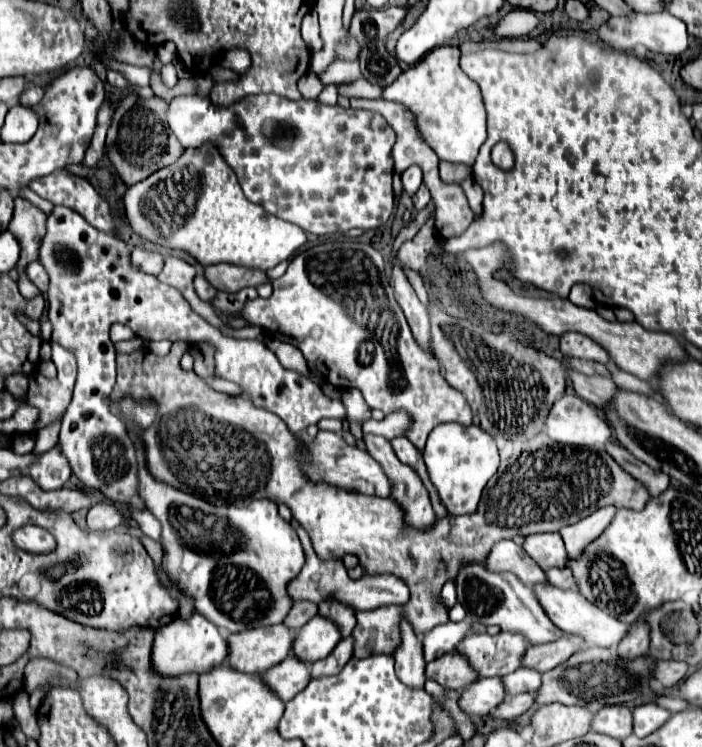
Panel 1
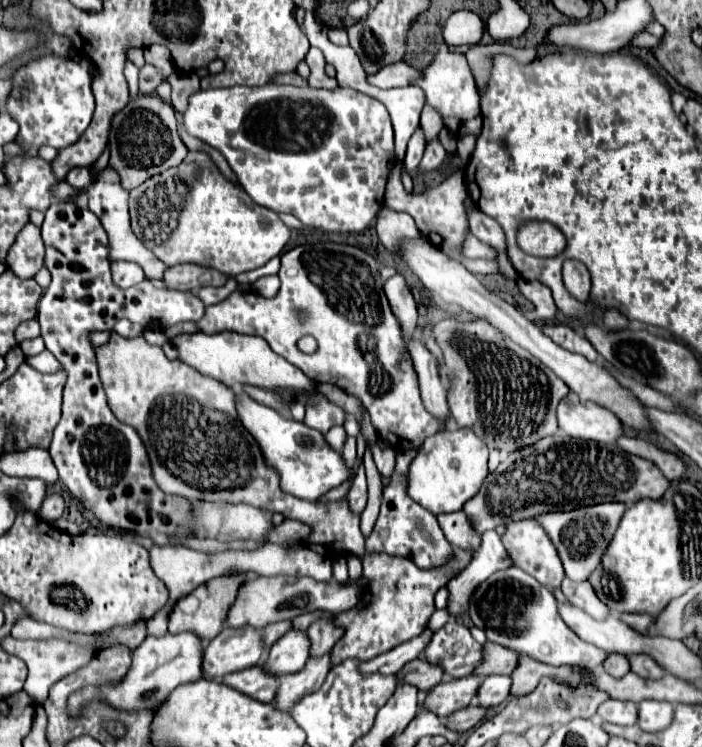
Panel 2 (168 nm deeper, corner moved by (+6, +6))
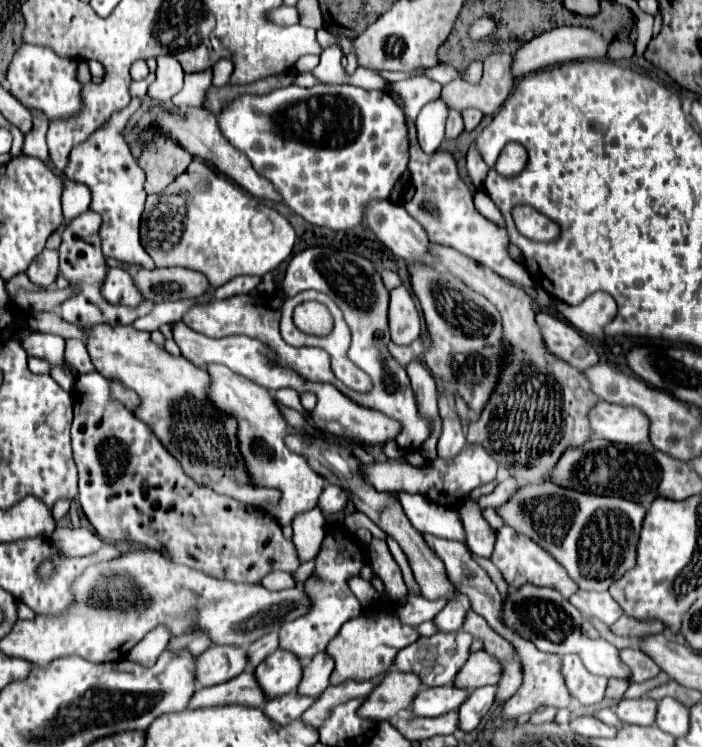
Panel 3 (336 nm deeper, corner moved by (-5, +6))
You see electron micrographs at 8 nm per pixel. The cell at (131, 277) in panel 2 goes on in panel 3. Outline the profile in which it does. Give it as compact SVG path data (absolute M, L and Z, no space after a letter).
M126 269L108 271L108 279L104 283L104 297L110 303L122 303L122 305L136 305L142 299L134 283L134 277Z

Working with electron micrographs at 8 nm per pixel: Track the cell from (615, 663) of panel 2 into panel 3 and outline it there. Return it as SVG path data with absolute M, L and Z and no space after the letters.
M610 679L608 689L606 689L606 697L618 697L620 699L628 687L630 687L628 679Z

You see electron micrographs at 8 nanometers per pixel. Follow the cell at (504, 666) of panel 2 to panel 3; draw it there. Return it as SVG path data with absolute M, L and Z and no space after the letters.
M476 651L470 655L468 663L456 675L456 687L476 689L482 685L496 685L502 677L502 665L496 657L486 651Z

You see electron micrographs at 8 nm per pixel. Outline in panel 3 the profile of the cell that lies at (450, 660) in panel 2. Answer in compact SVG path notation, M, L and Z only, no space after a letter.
M454 631L454 633L436 633L432 637L420 637L416 643L410 647L404 647L400 655L396 655L396 669L398 671L412 671L422 677L422 683L432 687L432 685L452 685L454 677L458 671L464 667L464 663L470 657L470 645L474 637L464 631Z

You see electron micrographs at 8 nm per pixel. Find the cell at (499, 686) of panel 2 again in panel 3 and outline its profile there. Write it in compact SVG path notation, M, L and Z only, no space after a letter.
M486 685L486 687L478 687L470 693L466 703L458 709L462 731L472 731L478 727L478 723L482 721L486 711L494 705L496 691L498 691L498 685Z

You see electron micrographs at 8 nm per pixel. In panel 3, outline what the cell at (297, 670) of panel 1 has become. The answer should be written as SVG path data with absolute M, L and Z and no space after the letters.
M244 671L226 683L202 687L196 691L188 707L212 707L216 703L248 703L250 707L262 707L262 703L266 703L266 693L258 685L256 675L252 671Z

